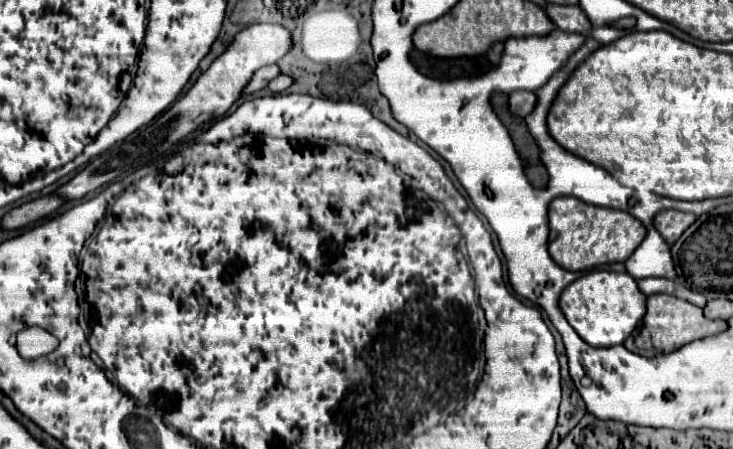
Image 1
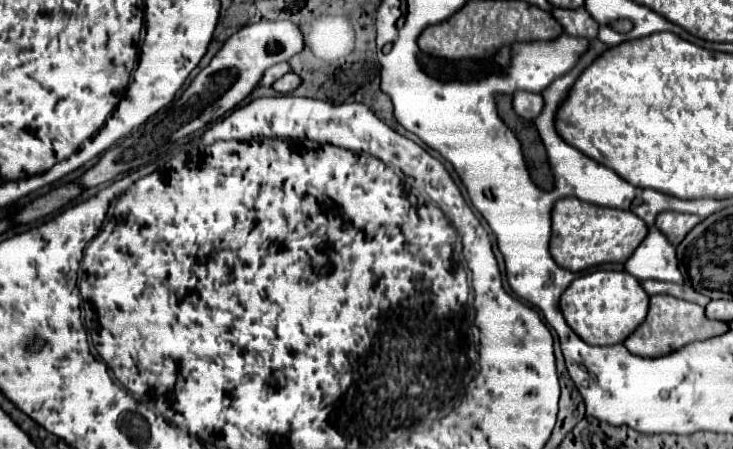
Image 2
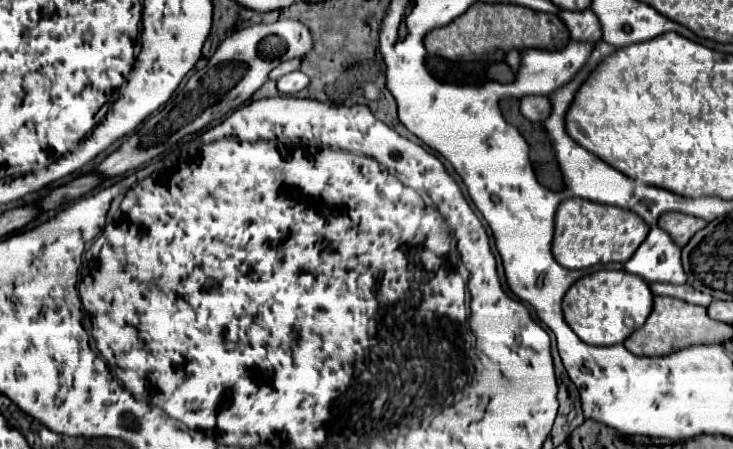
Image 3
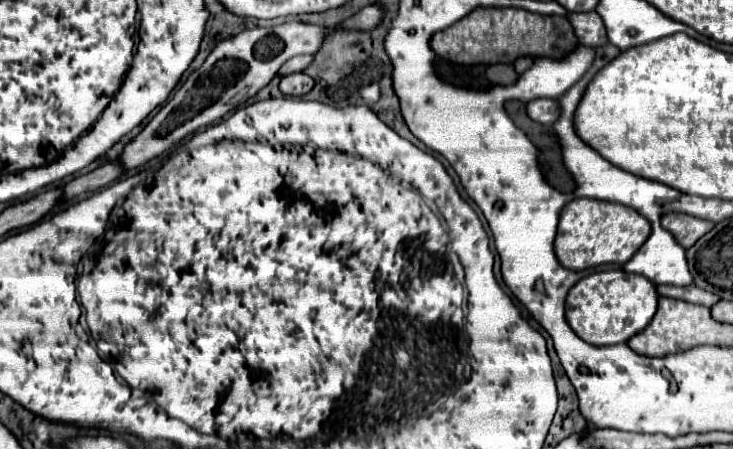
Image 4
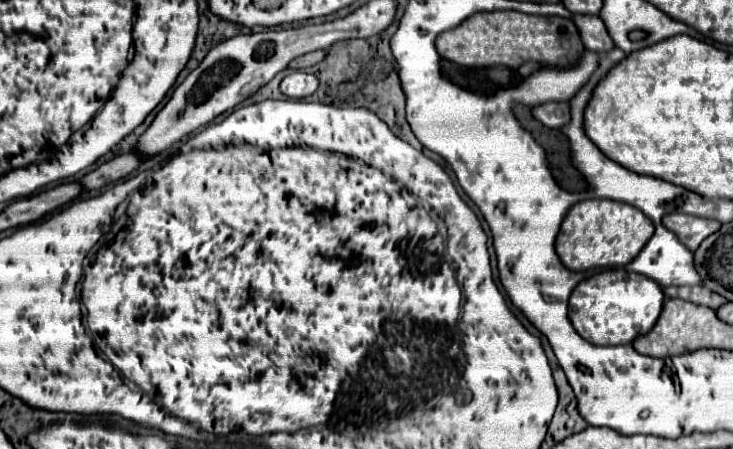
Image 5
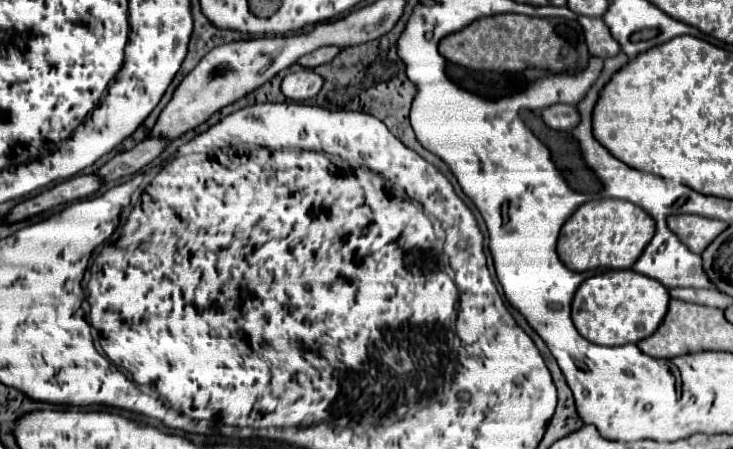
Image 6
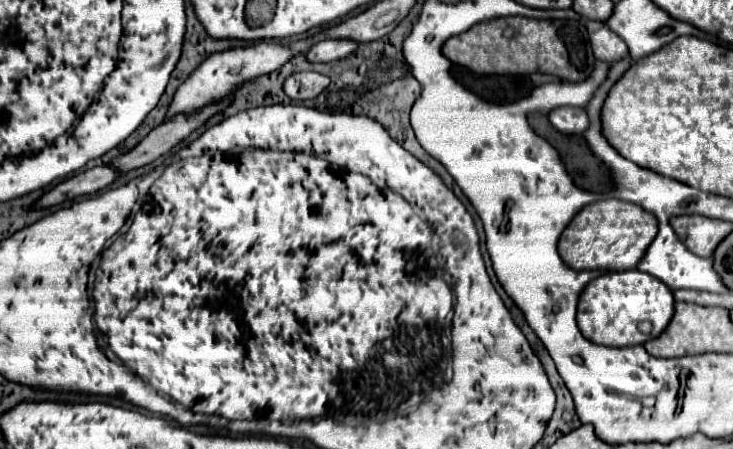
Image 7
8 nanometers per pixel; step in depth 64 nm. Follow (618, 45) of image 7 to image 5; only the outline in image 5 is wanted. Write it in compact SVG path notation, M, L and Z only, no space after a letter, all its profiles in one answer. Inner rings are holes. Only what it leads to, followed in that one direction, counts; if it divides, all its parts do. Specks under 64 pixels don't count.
M576 14L574 22L580 30L582 42L586 46L586 50L592 52L610 52L614 48L612 38L608 36L608 30L602 22L600 16L592 16L592 14Z

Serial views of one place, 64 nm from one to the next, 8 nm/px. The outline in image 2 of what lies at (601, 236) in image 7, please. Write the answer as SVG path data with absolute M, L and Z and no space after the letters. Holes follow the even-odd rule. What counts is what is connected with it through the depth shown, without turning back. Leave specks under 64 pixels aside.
M562 198L552 210L550 254L558 266L580 272L606 262L626 262L646 234L648 226L634 212L596 206L578 198Z

